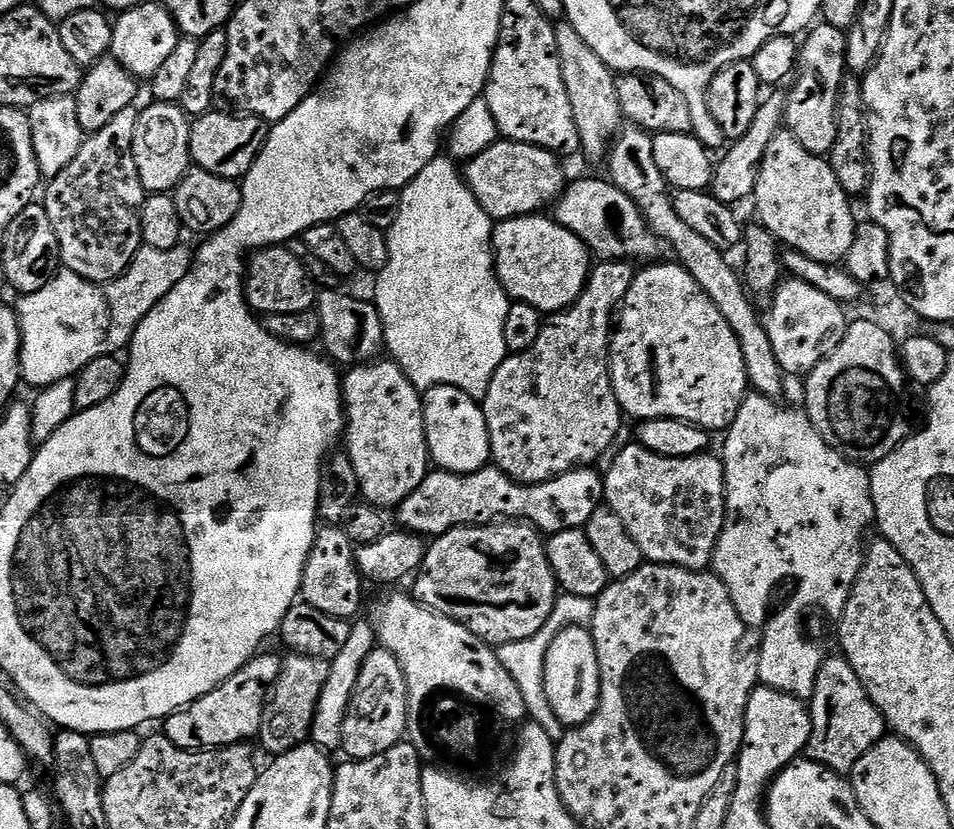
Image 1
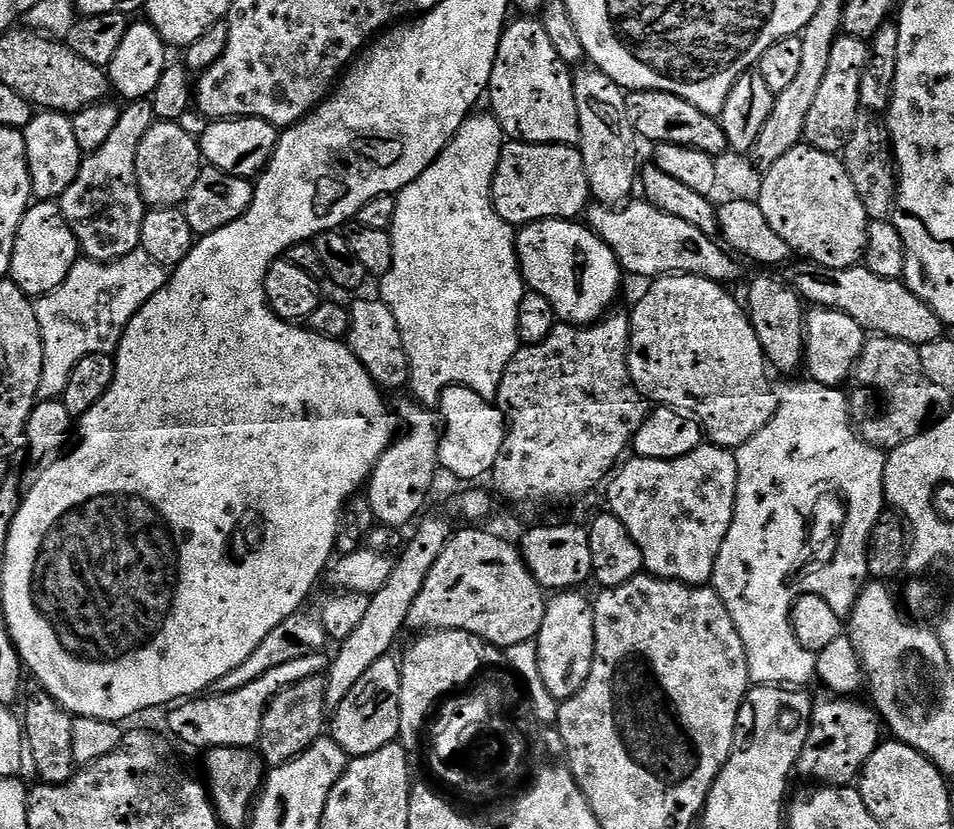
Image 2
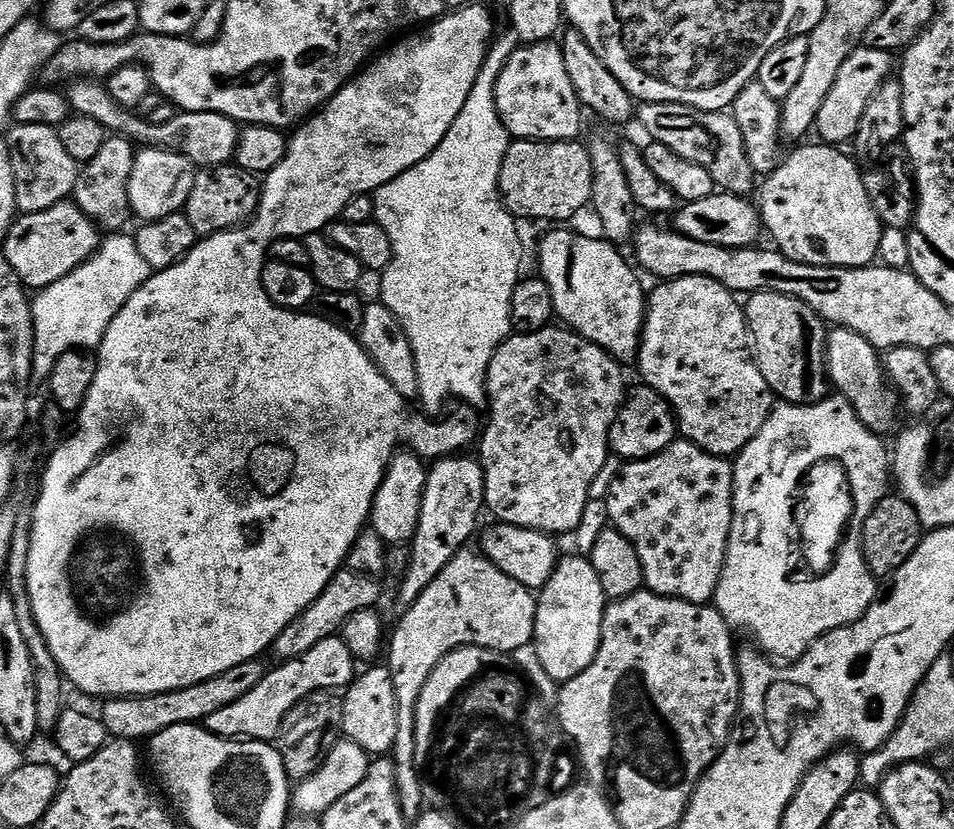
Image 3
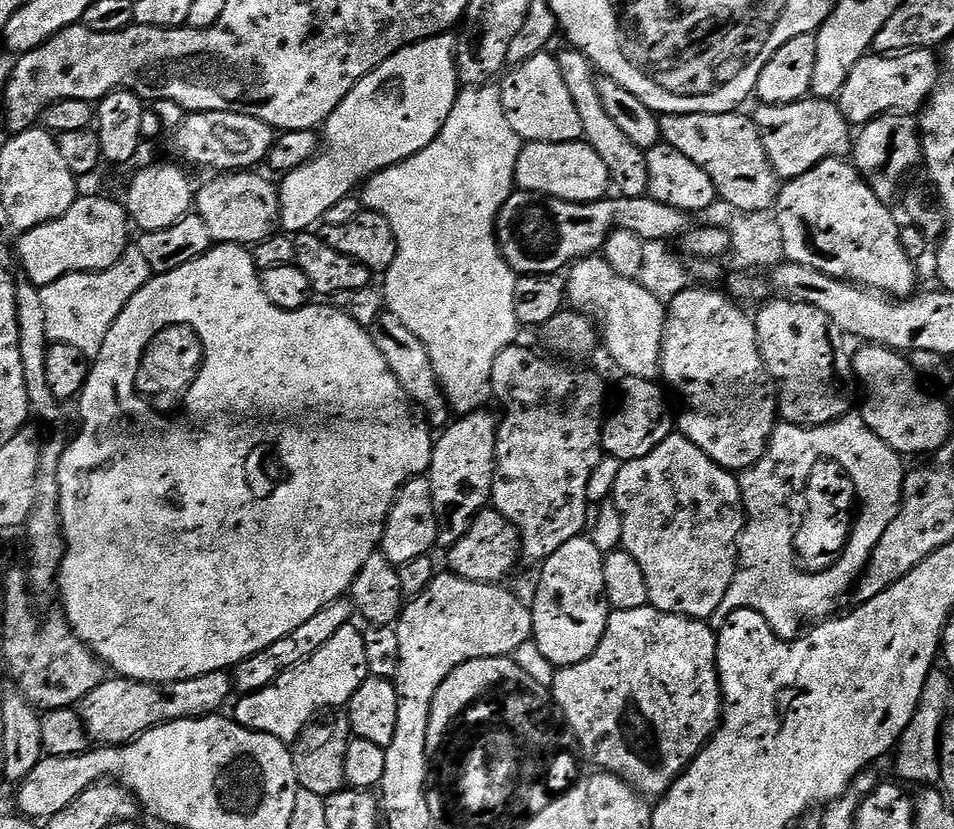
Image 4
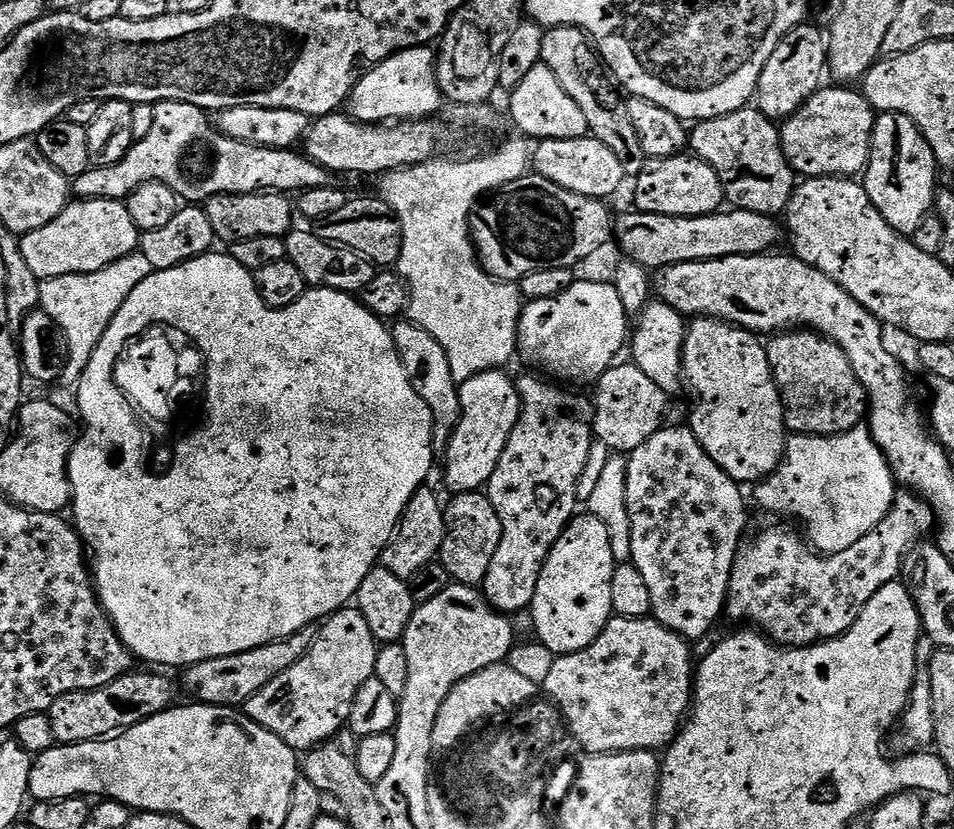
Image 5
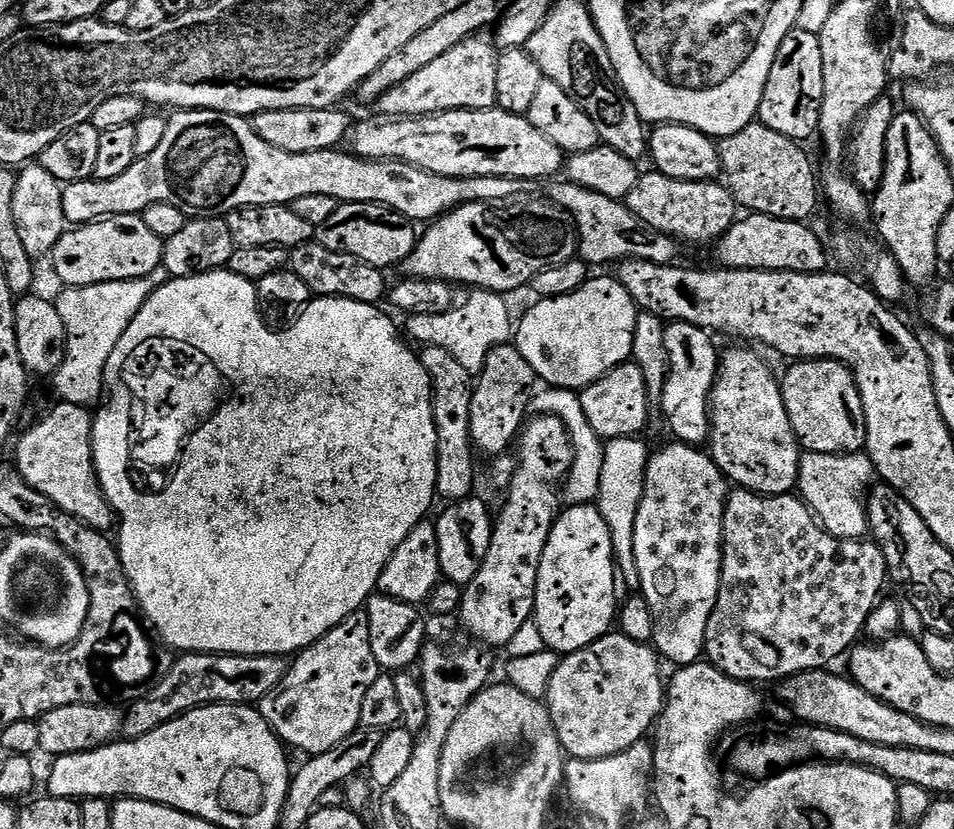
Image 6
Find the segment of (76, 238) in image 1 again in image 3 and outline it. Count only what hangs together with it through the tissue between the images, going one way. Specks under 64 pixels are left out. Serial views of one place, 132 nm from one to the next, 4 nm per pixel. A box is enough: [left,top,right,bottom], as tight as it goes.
[74,134,136,230]

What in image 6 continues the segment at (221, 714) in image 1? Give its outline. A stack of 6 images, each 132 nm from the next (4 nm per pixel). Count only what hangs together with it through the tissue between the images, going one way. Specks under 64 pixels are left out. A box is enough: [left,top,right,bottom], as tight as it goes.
[258,610,382,756]

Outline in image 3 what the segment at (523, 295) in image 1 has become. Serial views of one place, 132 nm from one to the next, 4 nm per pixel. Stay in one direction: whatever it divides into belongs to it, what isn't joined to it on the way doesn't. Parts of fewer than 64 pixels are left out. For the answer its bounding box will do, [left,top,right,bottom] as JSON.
[539,226,646,362]

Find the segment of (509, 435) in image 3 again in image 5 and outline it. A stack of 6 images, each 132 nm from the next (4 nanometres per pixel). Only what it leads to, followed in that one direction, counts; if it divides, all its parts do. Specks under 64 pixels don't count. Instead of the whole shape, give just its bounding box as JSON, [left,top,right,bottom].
[482,375,594,614]

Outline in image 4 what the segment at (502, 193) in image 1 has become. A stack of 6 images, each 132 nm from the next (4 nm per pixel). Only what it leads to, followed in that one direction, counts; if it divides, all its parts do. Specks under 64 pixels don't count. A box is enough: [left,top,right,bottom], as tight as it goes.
[516,142,612,204]

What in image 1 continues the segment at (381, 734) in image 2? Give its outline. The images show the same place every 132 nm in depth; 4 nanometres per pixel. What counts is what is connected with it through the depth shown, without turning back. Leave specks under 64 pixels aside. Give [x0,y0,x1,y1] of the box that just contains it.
[342,648,408,760]

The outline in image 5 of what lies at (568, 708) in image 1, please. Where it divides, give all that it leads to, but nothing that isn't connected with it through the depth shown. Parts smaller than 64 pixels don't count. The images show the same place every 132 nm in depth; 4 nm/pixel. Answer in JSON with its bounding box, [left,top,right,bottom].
[530,514,616,656]

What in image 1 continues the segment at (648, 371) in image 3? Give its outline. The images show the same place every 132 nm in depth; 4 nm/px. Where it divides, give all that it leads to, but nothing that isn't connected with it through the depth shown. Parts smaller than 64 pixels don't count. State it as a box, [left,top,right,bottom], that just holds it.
[610,263,750,430]

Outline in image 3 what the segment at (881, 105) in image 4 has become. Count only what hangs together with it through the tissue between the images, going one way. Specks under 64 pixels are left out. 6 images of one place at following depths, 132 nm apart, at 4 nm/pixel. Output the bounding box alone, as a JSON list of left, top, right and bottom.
[815,46,894,146]

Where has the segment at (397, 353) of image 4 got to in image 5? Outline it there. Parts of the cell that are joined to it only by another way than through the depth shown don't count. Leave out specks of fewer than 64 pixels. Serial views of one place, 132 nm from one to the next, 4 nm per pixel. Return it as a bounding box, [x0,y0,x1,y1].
[392,322,460,454]

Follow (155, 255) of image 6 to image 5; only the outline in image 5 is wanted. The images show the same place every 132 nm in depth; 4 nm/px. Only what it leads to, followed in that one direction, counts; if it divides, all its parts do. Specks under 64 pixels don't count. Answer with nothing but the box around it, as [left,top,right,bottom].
[20,200,142,282]

